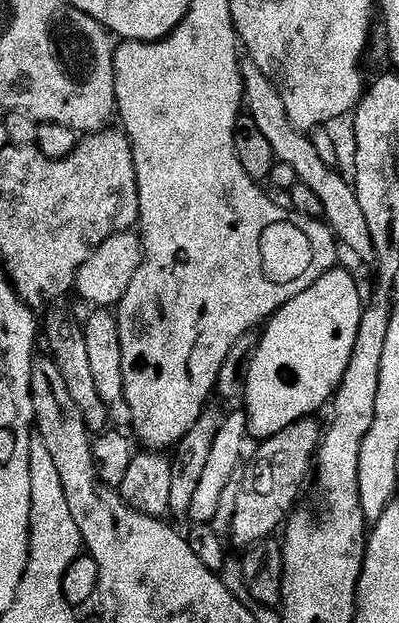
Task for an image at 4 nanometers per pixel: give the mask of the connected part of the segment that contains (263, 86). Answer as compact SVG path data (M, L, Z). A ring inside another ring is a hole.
M242 60L241 78L245 92L244 112L255 119L259 132L267 138L267 143L271 143L271 151L275 151L277 160L292 166L298 182L315 191L316 197L323 203L323 220L333 230L338 242L351 247L359 255L361 262L376 262L375 243L371 243L371 227L367 227L367 219L363 216L363 207L359 207L359 195L354 186L343 179L336 168L329 168L327 163L323 163L322 157L315 151L315 143L311 137L297 129L295 123L291 123L287 107L283 107L283 95L279 95L275 83L271 83L271 79L267 79L267 75L263 75L263 71L259 71L253 61Z

